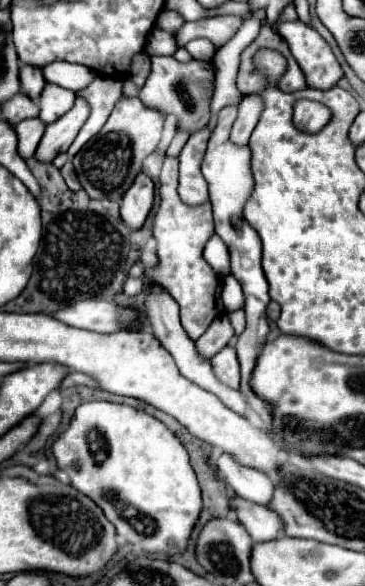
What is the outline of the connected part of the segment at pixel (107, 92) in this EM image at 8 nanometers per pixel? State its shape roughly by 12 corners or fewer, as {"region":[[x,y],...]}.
{"region":[[97,75],[79,95],[91,113],[67,149],[73,157],[123,97],[119,79]]}

